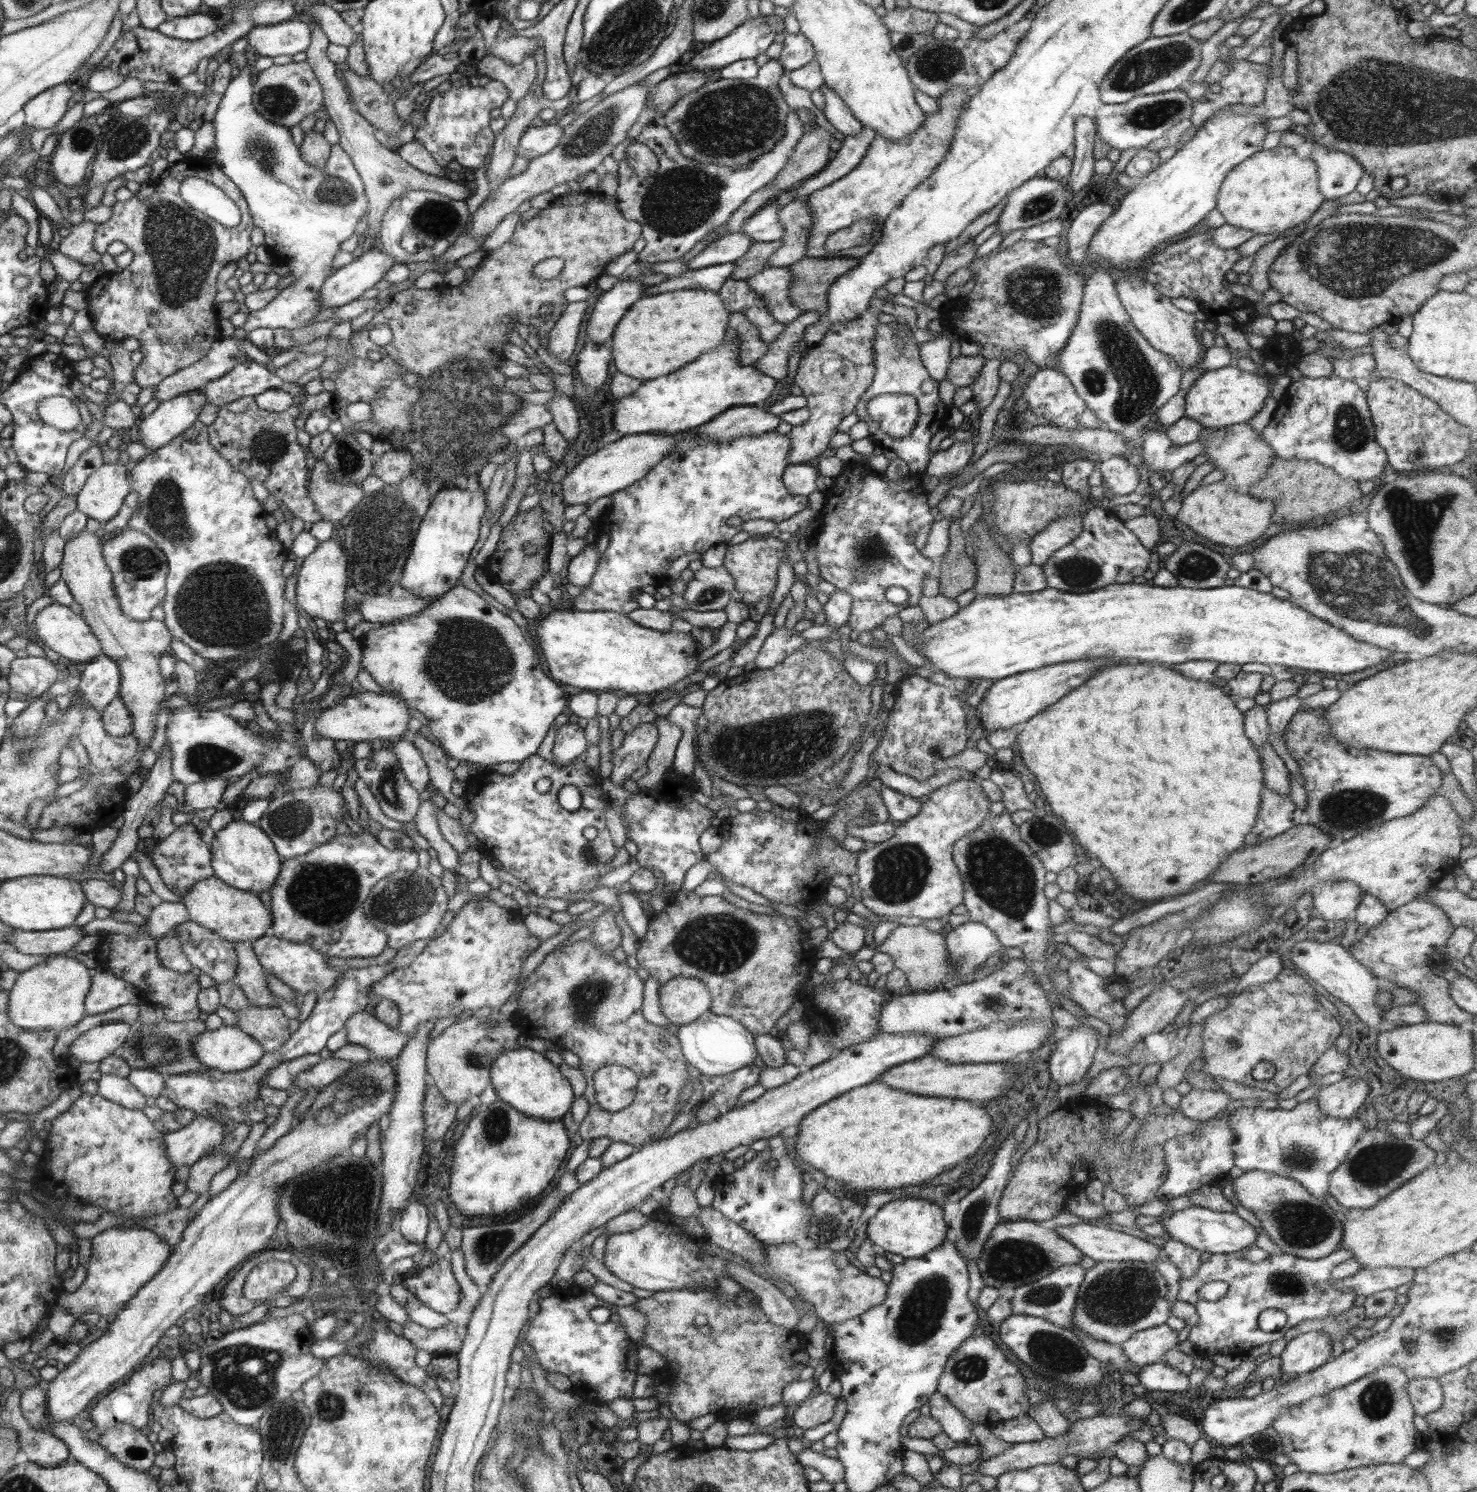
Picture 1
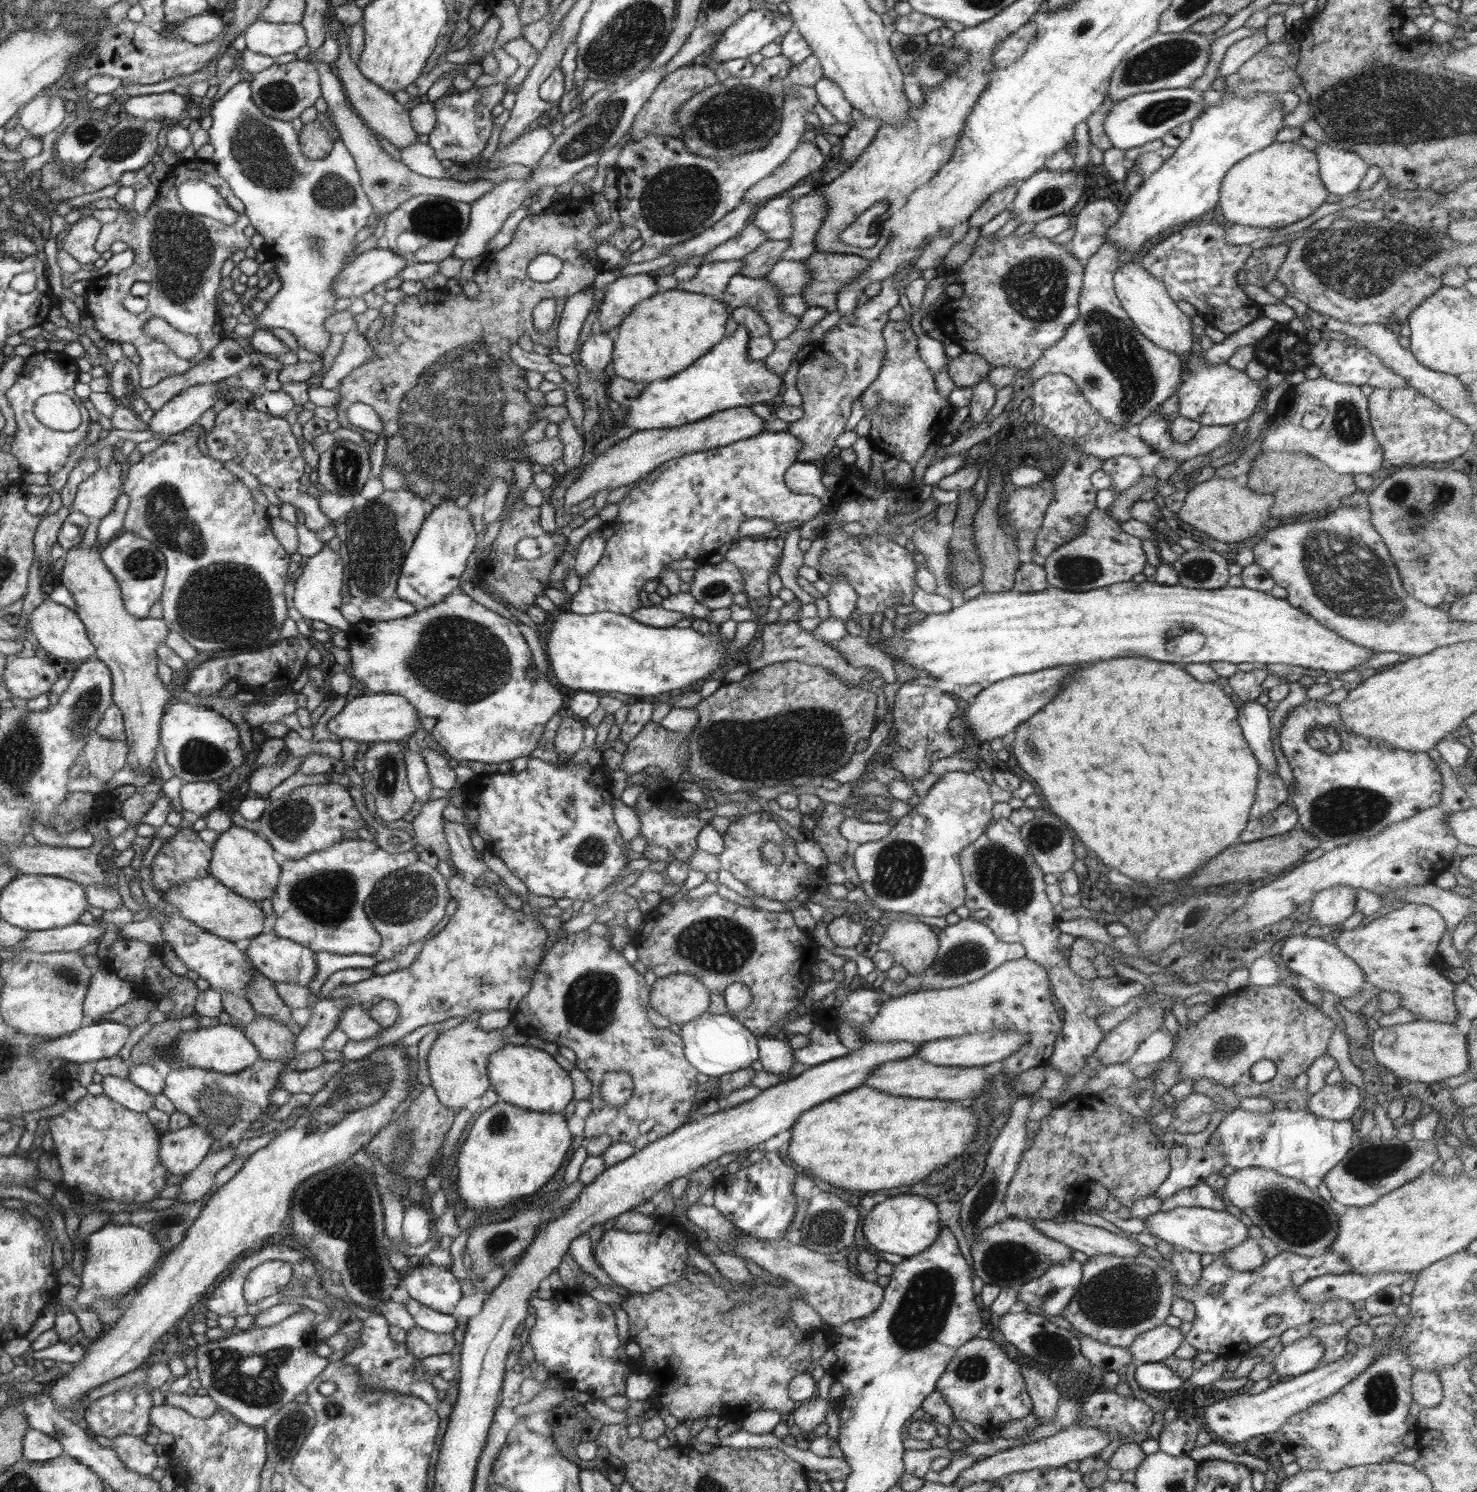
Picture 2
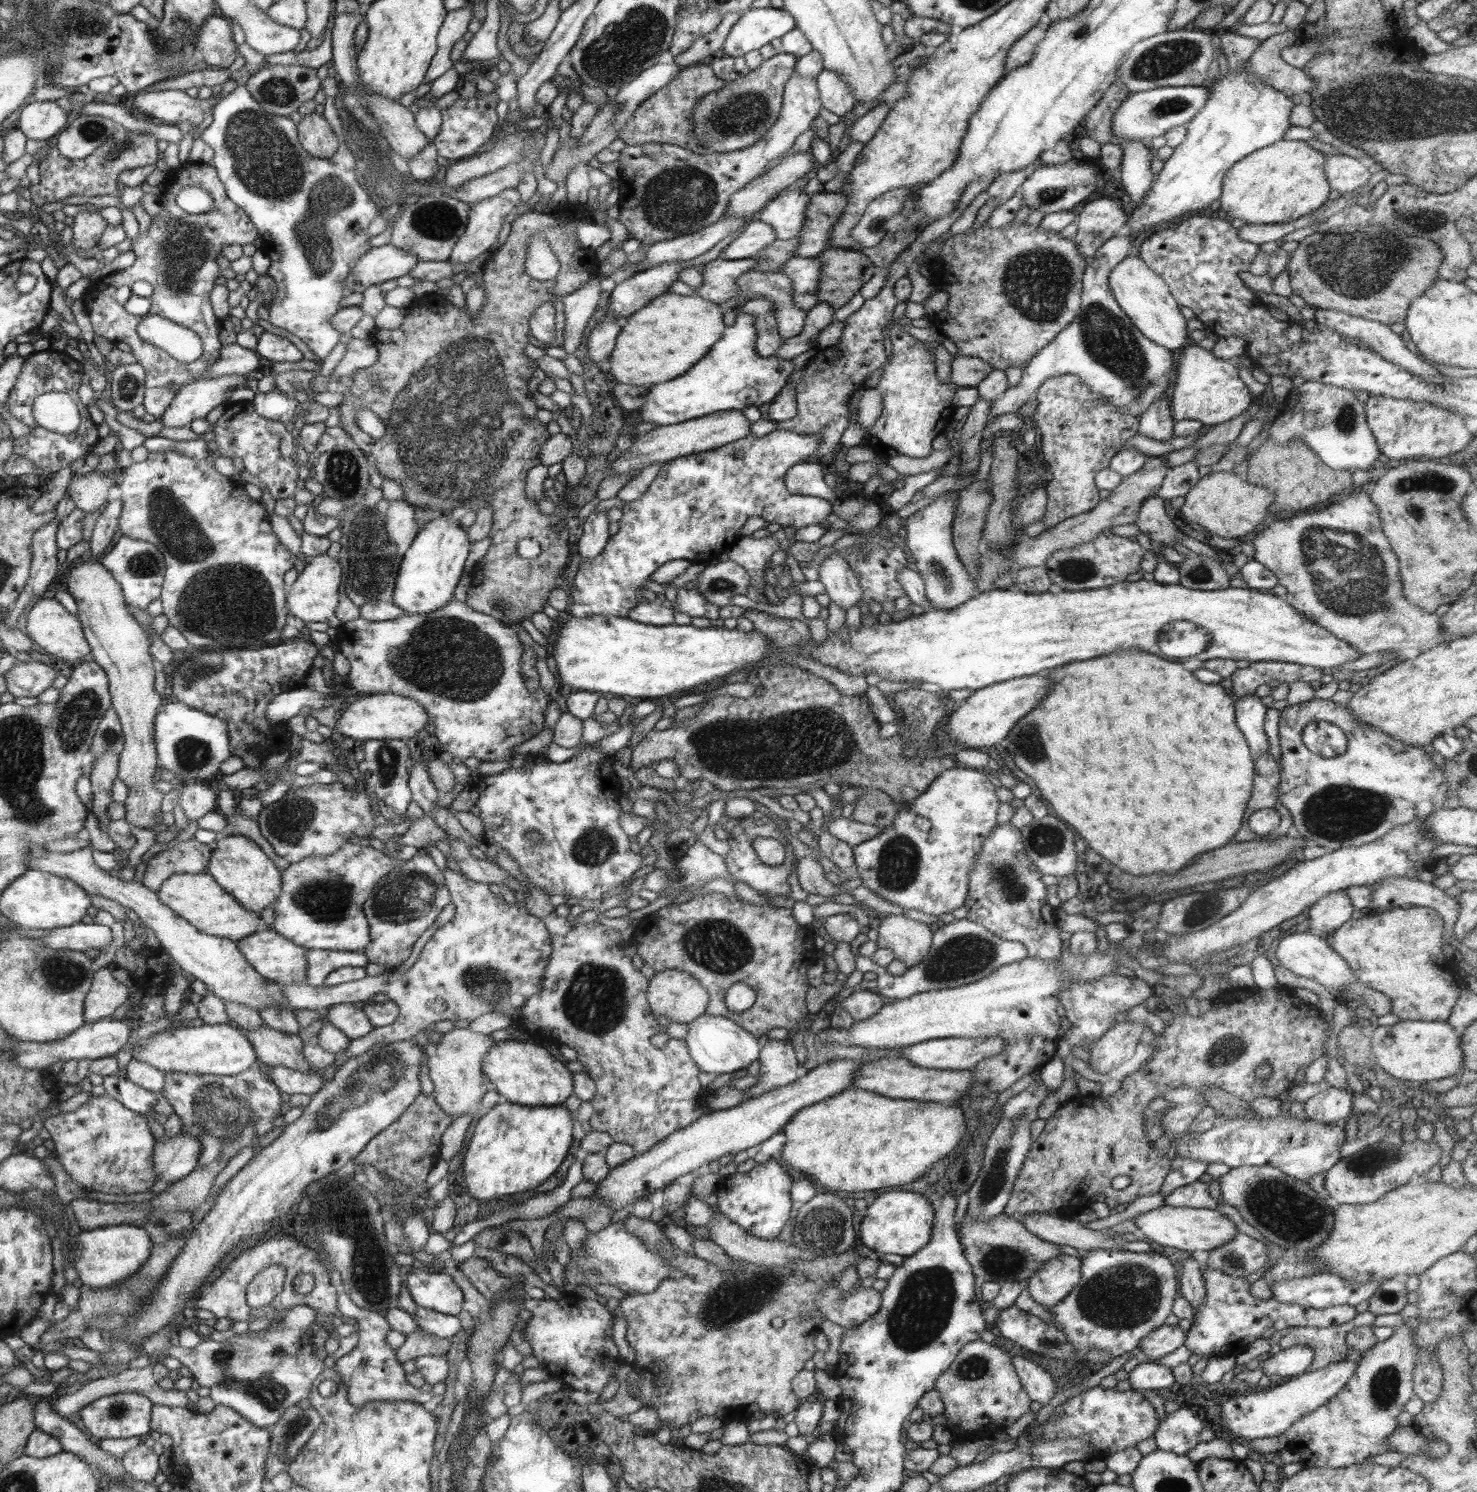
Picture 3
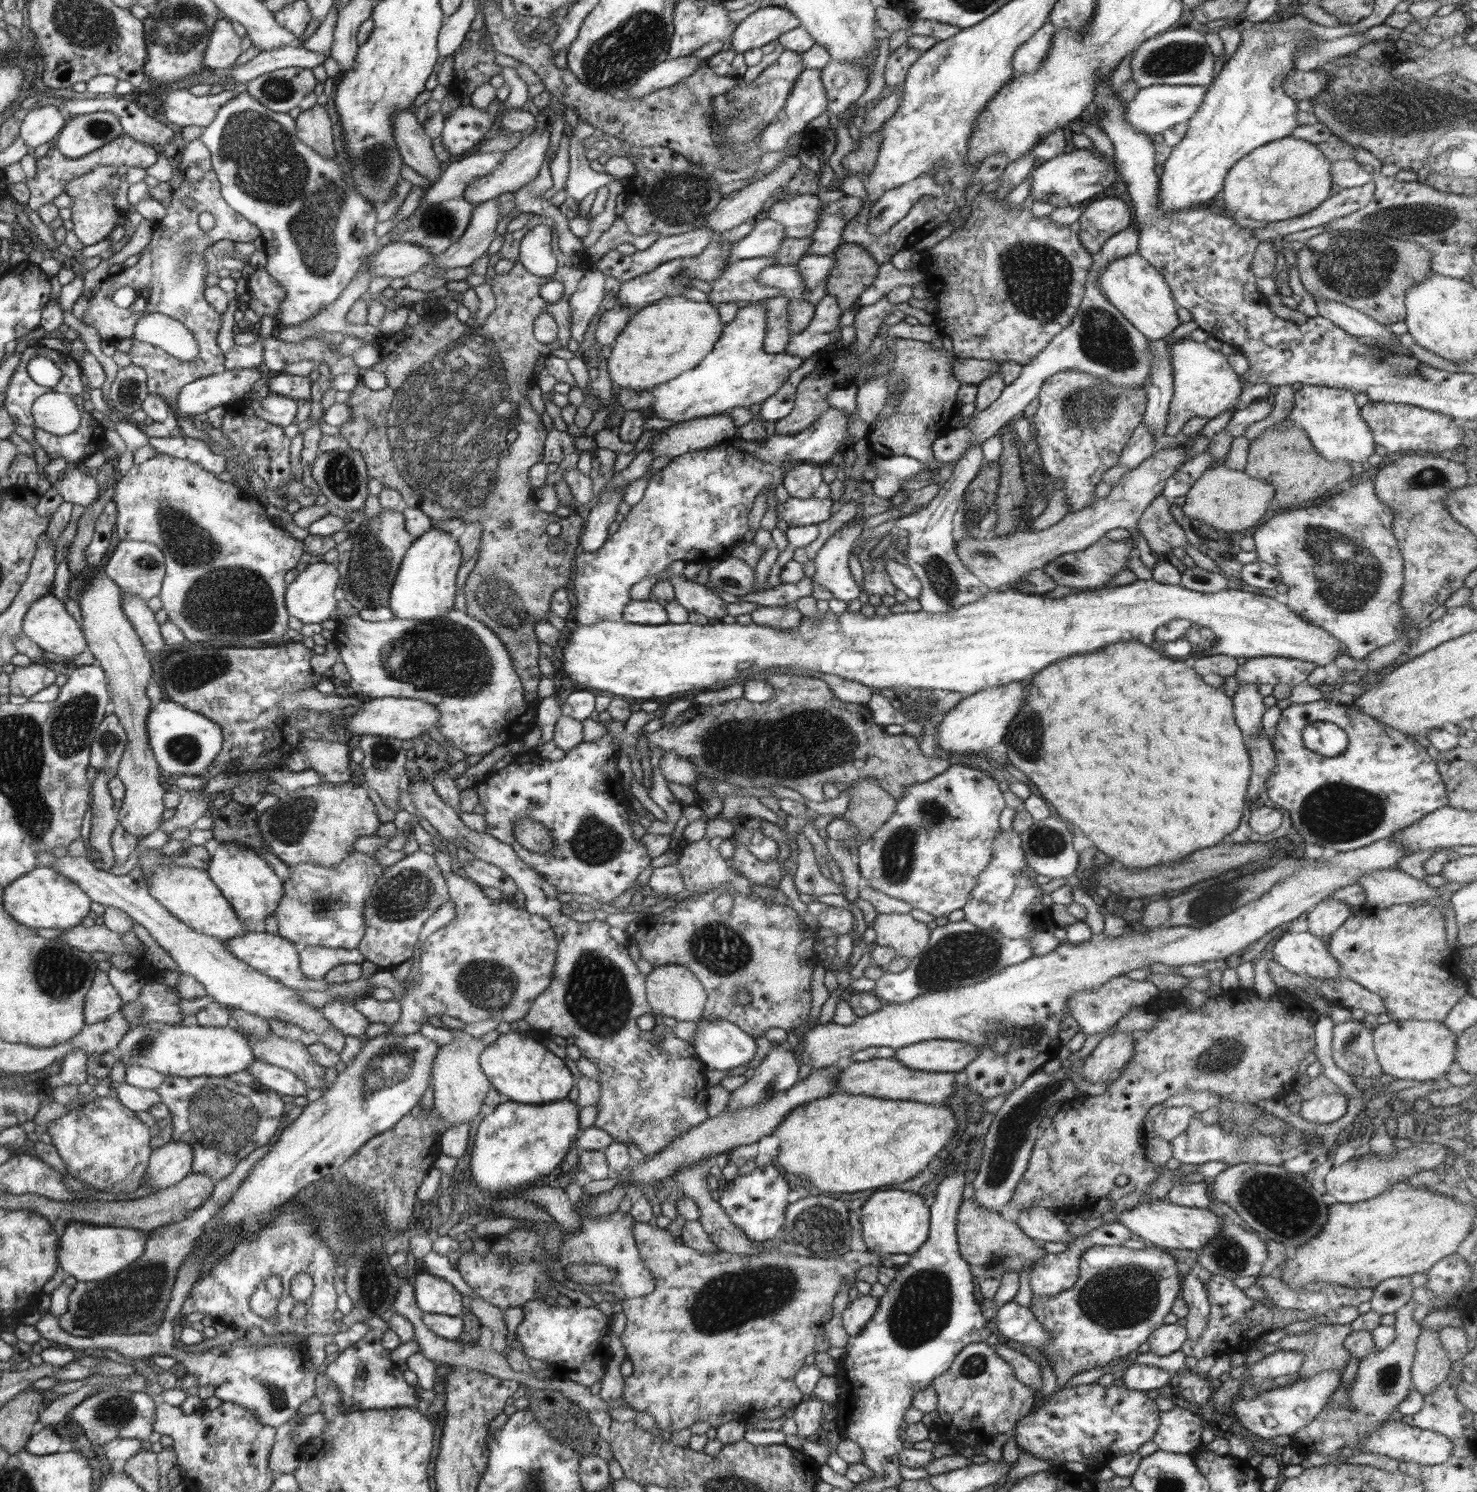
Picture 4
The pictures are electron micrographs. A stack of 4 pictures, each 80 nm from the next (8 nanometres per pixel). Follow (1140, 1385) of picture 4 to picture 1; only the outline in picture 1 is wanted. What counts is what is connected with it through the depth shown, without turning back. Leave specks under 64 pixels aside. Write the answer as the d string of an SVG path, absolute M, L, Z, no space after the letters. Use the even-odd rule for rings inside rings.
M1166 1363L1144 1365L1137 1374L1139 1384L1149 1392L1165 1390L1166 1392L1184 1392L1191 1387L1189 1377Z

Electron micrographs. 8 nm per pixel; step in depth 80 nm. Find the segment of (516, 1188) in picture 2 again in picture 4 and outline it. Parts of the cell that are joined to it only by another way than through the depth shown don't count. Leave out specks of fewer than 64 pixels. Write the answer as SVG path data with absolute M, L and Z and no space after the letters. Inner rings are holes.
M569 1099L550 1102L544 1105L530 1105L507 1101L484 1117L474 1136L474 1149L470 1159L470 1168L477 1185L487 1196L490 1192L504 1192L522 1188L546 1174L550 1174L570 1150L570 1142L578 1132L578 1106Z

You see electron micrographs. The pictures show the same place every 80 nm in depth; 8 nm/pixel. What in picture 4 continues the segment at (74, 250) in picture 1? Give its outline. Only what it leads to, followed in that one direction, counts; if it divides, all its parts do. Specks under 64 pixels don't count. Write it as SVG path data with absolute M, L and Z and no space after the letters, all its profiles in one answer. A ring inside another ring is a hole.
M99 166L86 173L83 177L71 180L65 188L65 193L71 196L72 211L71 221L73 222L74 234L79 238L84 246L98 244L124 222L125 214L116 207L114 199L122 177L118 174L117 166ZM103 186L109 186L111 189L102 190Z

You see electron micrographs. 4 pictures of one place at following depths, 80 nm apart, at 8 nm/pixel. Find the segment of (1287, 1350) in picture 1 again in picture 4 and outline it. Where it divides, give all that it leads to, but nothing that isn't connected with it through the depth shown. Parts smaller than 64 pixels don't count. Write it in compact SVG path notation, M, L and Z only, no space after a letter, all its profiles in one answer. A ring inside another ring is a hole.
M1275 1348L1261 1360L1247 1366L1245 1376L1258 1378L1260 1382L1264 1378L1276 1378L1284 1374L1296 1374L1300 1370L1303 1361L1303 1354L1297 1350L1286 1352Z

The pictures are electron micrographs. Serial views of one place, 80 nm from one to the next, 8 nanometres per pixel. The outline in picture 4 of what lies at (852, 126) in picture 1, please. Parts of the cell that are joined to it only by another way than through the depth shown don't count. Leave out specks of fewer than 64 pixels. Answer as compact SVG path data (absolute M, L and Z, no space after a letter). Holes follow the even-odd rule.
M830 62L820 72L825 93L827 110L830 114L844 113L864 94L869 85L870 70L862 64L850 62Z

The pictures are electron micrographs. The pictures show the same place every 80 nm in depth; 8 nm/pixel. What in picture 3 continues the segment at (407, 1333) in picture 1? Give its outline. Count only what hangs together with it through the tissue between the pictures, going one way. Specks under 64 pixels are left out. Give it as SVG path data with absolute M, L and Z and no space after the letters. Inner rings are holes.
M422 1328L407 1335L404 1344L396 1351L396 1358L400 1364L419 1356L444 1356L447 1354L452 1341L449 1338L438 1338Z

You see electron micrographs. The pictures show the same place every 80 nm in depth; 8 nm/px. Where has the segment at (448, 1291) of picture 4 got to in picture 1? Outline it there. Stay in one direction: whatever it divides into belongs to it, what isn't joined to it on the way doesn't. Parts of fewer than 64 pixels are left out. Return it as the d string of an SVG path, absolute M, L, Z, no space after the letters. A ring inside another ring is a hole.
M442 1257L423 1269L416 1268L414 1276L401 1282L436 1312L448 1314L458 1306L460 1286L450 1270L448 1257Z

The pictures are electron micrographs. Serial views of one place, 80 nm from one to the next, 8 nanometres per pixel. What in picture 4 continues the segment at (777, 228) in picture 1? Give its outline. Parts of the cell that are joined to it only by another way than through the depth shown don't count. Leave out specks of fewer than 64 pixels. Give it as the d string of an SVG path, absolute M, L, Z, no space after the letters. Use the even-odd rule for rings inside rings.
M803 194L786 200L771 201L762 216L768 216L776 222L780 221L780 224L785 226L786 238L806 238L810 237L818 226L819 210L822 205L823 202L817 195Z

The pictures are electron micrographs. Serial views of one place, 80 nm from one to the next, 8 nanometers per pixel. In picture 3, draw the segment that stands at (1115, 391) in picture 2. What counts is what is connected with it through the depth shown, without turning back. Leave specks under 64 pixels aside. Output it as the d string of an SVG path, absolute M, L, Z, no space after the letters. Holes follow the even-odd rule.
M1116 235L1087 259L1082 278L1081 307L1076 318L1022 368L1020 382L1009 387L991 404L987 423L1007 412L1016 412L1034 398L1045 379L1063 374L1080 377L1105 403L1134 416L1140 416L1151 402L1171 391L1176 353L1146 338L1126 316L1110 290L1108 276L1123 258L1131 254L1133 240L1132 236Z

